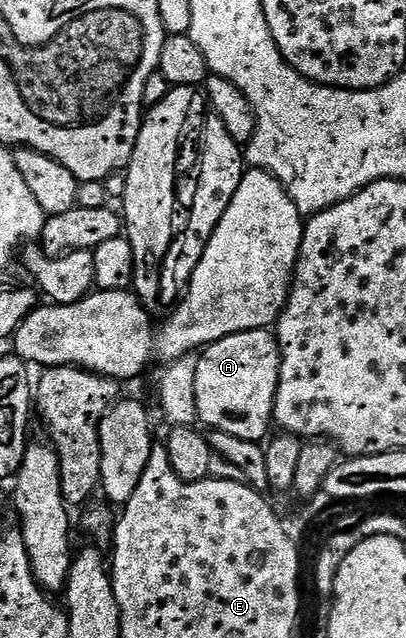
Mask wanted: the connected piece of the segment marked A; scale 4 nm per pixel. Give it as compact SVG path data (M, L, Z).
M270 328L232 334L215 344L209 344L197 361L195 390L199 421L215 432L265 441L266 431L272 428L282 361L277 335Z

